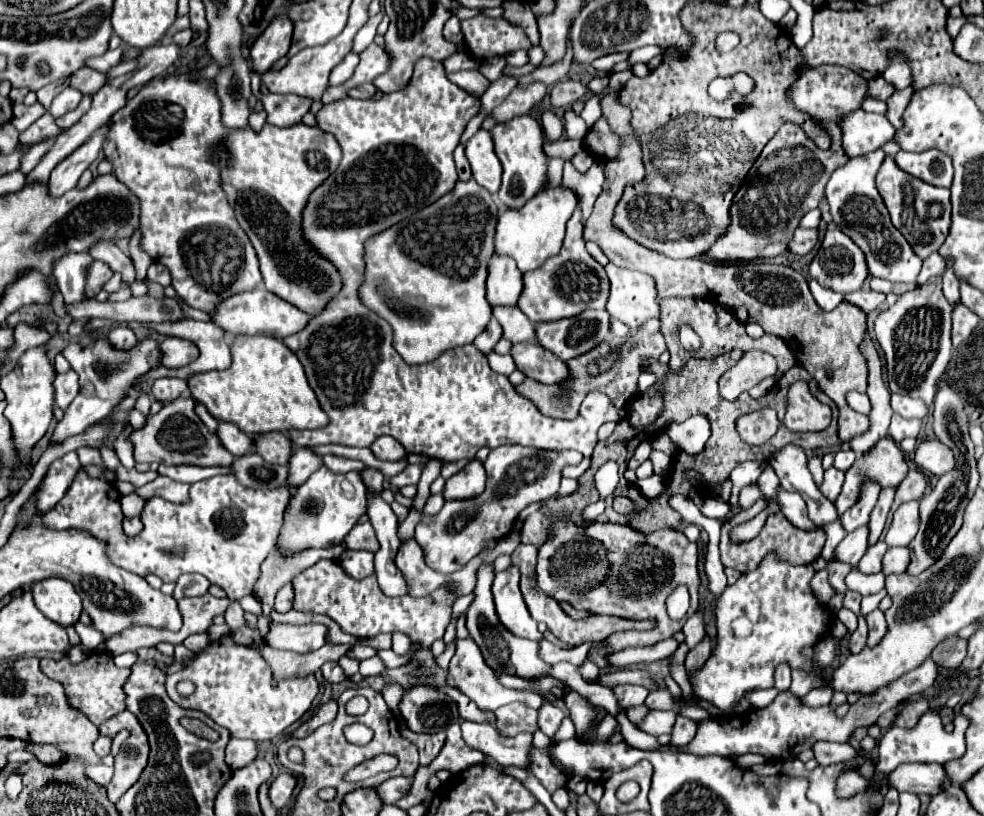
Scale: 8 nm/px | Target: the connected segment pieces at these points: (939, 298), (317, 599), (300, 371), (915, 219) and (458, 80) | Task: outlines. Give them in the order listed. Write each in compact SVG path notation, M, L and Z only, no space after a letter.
M932 277L928 283L916 285L914 291L908 291L898 297L898 301L882 311L876 319L876 339L884 351L886 357L886 369L888 369L888 389L892 393L912 395L924 399L924 403L930 407L936 395L936 383L940 375L946 369L946 363L950 361L950 325L952 325L952 305L942 295L942 277Z
M320 559L316 565L302 571L294 581L294 609L296 611L314 611L324 613L334 619L344 633L354 637L374 637L378 633L394 633L402 631L412 641L420 641L422 649L430 649L430 645L440 639L450 623L454 595L448 591L434 591L434 595L426 599L410 599L410 597L386 597L382 595L374 575L354 581L350 579L336 561Z
M236 335L230 351L232 365L228 369L194 373L188 379L192 397L202 403L212 417L234 423L246 433L284 433L288 429L316 429L328 423L314 391L310 391L304 367L280 339Z
M886 155L878 175L876 175L876 187L878 193L890 213L892 225L906 237L914 253L922 259L930 255L930 251L938 251L938 247L944 243L950 227L950 191L940 189L934 185L928 185L906 171L902 171L894 157Z
M460 71L460 73L452 75L452 81L456 85L460 85L462 89L478 93L478 95L482 93L482 89L488 87L488 79L480 71Z

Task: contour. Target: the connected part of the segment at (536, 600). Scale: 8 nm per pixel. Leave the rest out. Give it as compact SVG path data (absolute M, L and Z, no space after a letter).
M518 545L518 549L512 553L512 563L520 567L520 573L522 573L522 579L520 579L520 589L522 589L522 595L524 595L524 601L526 601L526 607L530 611L530 615L536 619L536 621L544 621L548 625L548 629L554 633L556 639L560 639L562 643L566 643L568 647L578 647L582 643L590 643L590 641L600 641L600 639L606 639L610 633L615 631L628 631L632 629L636 630L651 630L655 627L656 622L654 620L644 621L626 621L626 619L620 619L620 617L608 617L608 615L590 615L582 621L574 621L572 617L568 617L560 603L554 599L554 597L548 597L540 587L536 587L536 555L538 555L538 549L536 547L530 547L530 545Z

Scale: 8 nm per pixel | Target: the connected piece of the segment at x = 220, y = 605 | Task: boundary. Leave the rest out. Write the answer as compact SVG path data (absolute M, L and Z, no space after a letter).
M210 593L204 597L182 597L178 601L180 613L184 617L182 631L184 633L206 633L206 629L212 625L214 615L222 615L228 607L230 599L216 599Z

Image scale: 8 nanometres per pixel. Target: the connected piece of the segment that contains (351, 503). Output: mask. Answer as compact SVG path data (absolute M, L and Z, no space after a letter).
M326 467L314 471L304 485L300 485L284 511L284 525L278 535L278 551L282 557L292 557L306 549L332 547L344 541L348 531L366 513L366 485L360 473L332 473Z

